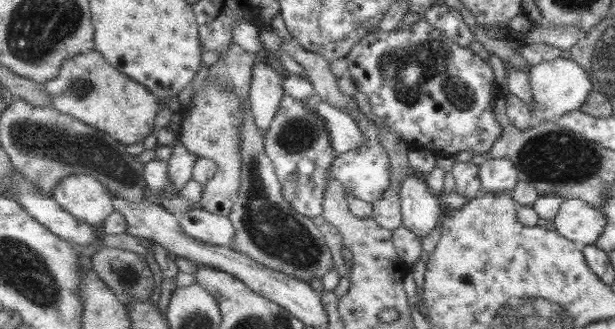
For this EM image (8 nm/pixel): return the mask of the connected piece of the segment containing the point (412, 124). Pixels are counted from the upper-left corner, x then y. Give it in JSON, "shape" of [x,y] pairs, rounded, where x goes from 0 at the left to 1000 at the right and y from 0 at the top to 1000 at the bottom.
{"shape":[[[689,52],[678,73],[654,76],[641,94],[620,94],[613,88],[610,97],[597,106],[587,128],[582,128],[569,164],[563,170],[563,182],[566,188],[566,228],[577,246],[582,277],[592,283],[600,298],[605,347],[620,362],[633,392],[642,398],[668,450],[696,450],[707,459],[717,477],[738,474],[746,462],[753,462],[753,456],[767,456],[771,474],[793,474],[803,441],[818,416],[818,389],[815,389],[811,371],[805,368],[802,353],[805,304],[811,301],[815,286],[811,258],[805,246],[805,219],[802,219],[798,195],[795,195],[795,185],[780,179],[761,140],[750,140],[746,128],[724,109],[719,91],[706,85],[706,76]]]}

